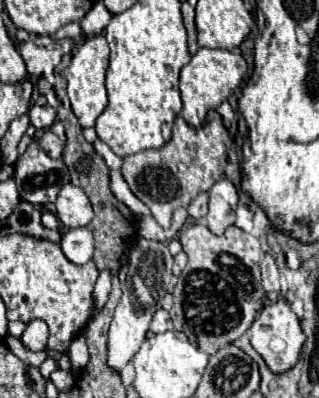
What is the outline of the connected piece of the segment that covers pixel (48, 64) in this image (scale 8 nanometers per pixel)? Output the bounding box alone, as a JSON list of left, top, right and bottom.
[19,36,75,77]

